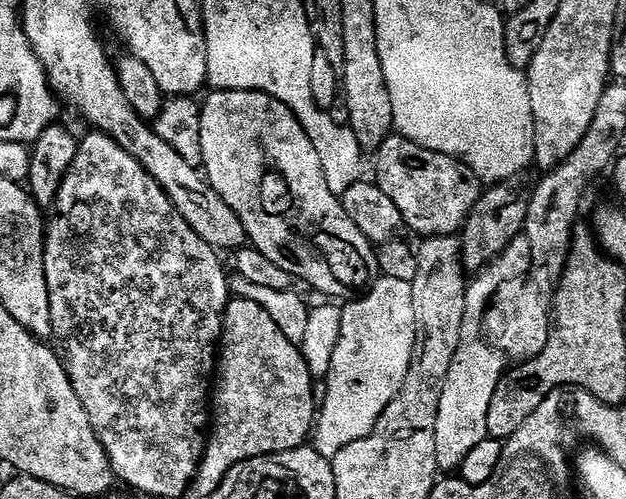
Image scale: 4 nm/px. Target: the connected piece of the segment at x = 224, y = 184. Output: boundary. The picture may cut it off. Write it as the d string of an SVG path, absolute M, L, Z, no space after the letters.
M213 89L210 94L206 101L202 100L200 102L203 176L210 187L223 199L223 203L227 203L227 207L231 207L231 211L235 211L239 223L243 223L248 244L250 246L253 244L261 252L258 254L264 260L275 263L275 267L283 267L283 271L290 273L298 282L306 281L313 293L322 293L330 297L330 299L341 299L337 297L349 299L358 291L368 289L379 273L376 248L365 238L363 231L359 231L359 227L355 227L355 223L351 223L347 211L341 205L340 196L331 192L327 187L327 175L323 175L323 163L319 163L319 155L315 151L315 143L311 143L311 139L307 135L307 131L303 131L299 119L295 119L295 115L287 106L279 103L279 99L259 91Z

